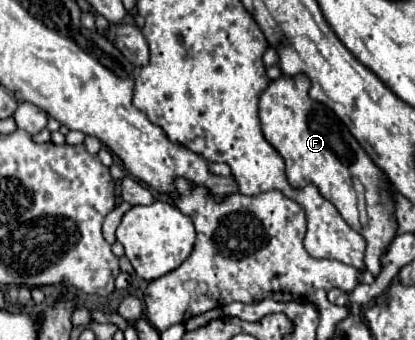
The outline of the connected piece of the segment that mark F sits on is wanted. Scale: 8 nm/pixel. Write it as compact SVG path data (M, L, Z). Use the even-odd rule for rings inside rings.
M282 75L276 81L270 81L270 85L260 95L262 133L264 133L266 141L284 157L284 161L286 161L286 177L288 177L290 185L300 189L300 187L304 187L308 183L314 183L318 187L318 191L328 201L332 201L336 205L336 209L346 219L346 223L364 235L364 239L368 241L364 263L366 263L366 269L376 277L380 273L380 255L384 253L384 249L388 247L388 243L392 241L392 237L396 235L396 229L398 229L398 223L396 223L396 217L394 217L394 197L390 193L390 181L372 163L372 159L366 155L366 151L356 143L356 139L350 135L350 131L344 127L344 123L328 107L324 107L324 113L318 113L318 111L322 111L322 105L310 99L308 89L310 89L310 83L308 83L306 75L296 75L292 79ZM352 175L356 175L362 181L364 189L366 189L366 227L362 225L360 209L356 205L356 191L352 187Z

